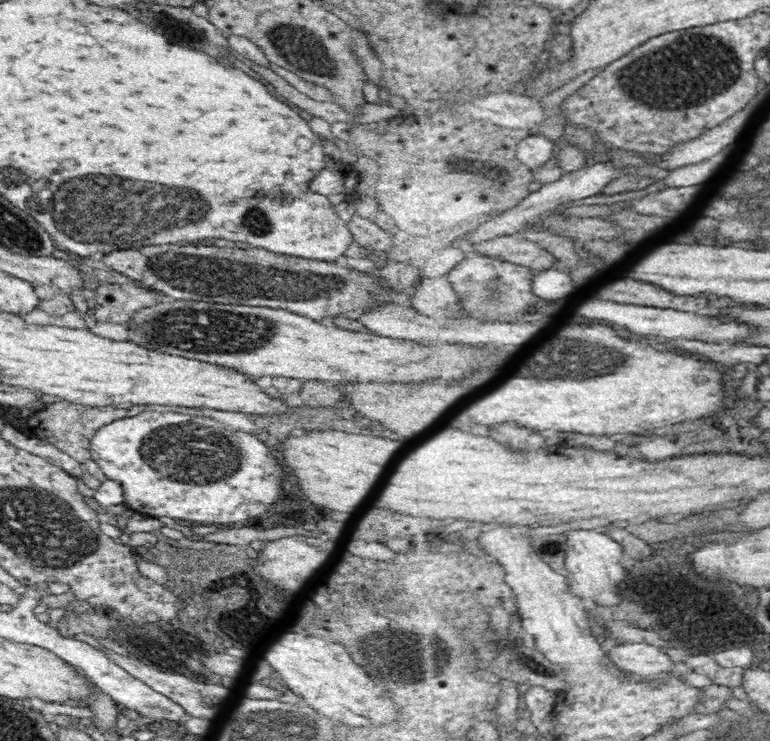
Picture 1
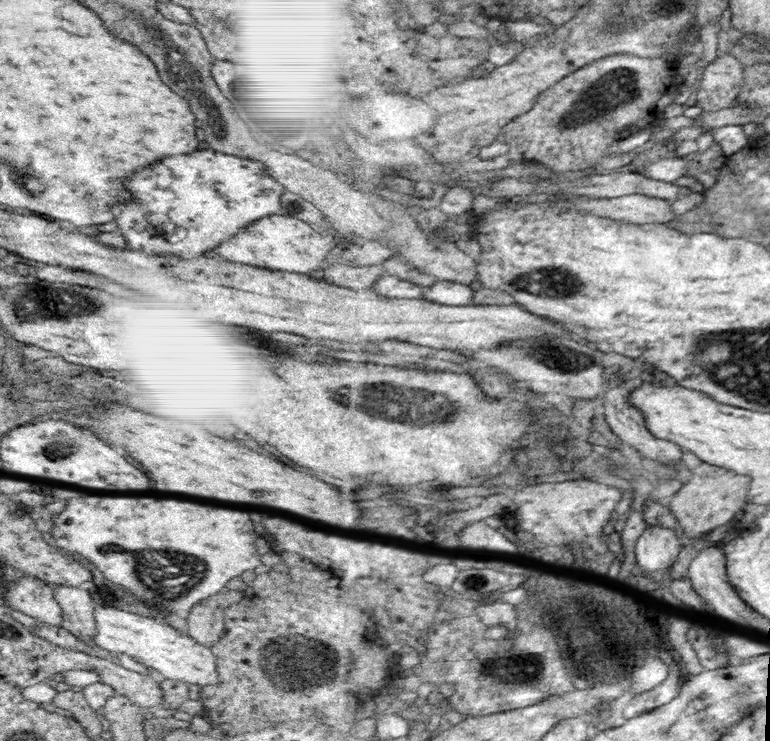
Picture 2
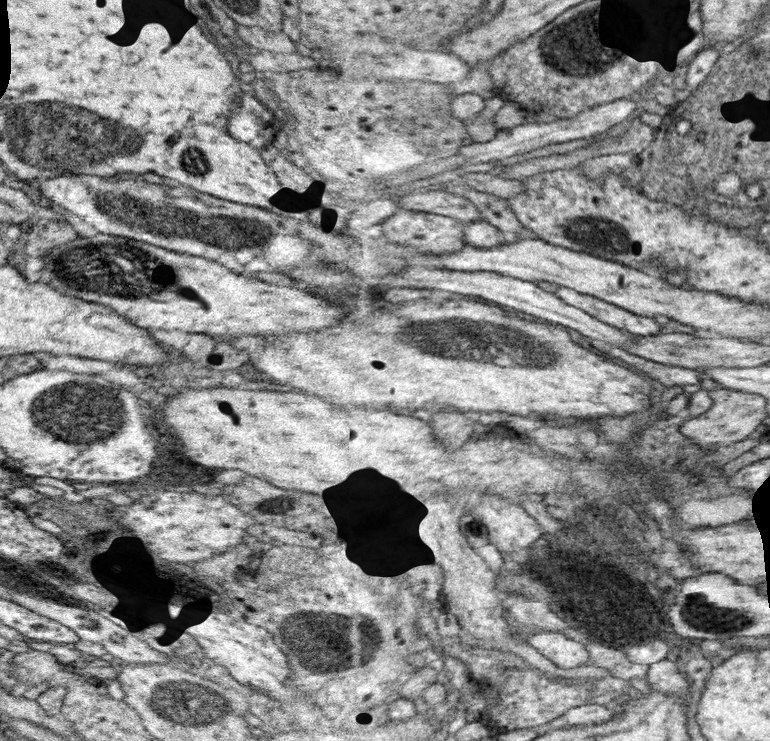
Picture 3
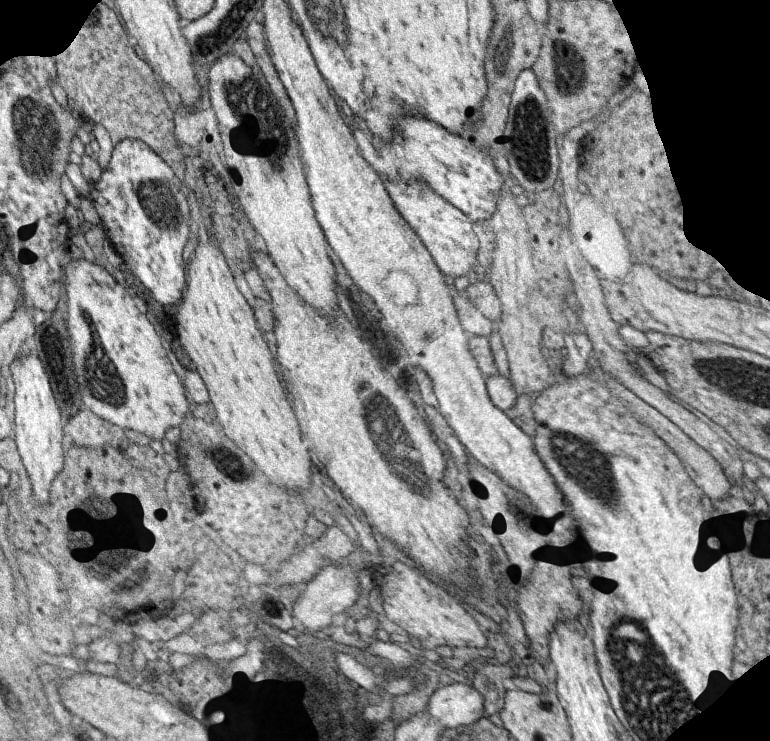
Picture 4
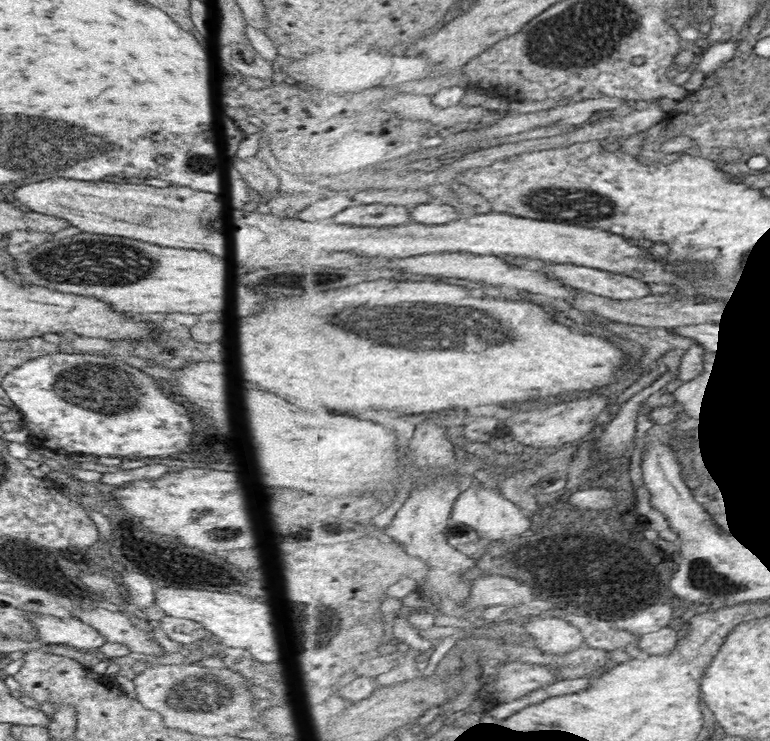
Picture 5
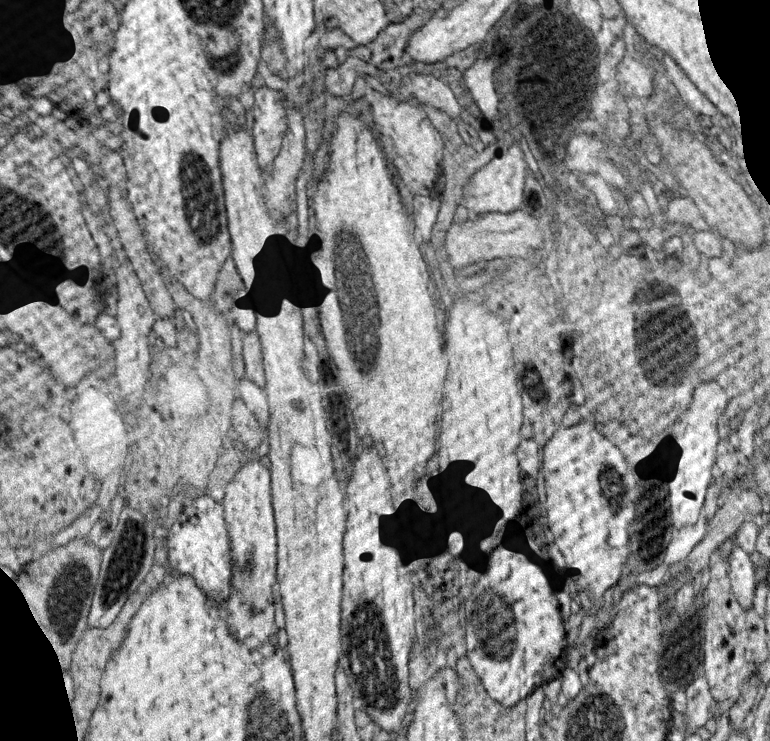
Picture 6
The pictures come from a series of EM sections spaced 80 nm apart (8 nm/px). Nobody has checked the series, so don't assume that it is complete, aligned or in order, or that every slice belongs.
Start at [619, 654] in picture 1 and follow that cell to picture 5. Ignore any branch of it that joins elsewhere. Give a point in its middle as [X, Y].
[555, 637]

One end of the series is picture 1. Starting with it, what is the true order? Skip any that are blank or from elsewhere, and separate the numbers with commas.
1, 3, 5, 6, 4, 2

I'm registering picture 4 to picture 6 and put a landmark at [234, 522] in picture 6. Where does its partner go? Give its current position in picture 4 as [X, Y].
[450, 211]

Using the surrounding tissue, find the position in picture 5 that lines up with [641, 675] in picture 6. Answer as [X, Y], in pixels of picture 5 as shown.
[9, 517]

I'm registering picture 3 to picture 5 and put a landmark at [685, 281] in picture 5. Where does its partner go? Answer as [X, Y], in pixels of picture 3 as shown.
[697, 323]

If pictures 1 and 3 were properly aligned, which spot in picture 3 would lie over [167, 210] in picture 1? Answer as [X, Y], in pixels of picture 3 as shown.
[114, 143]

